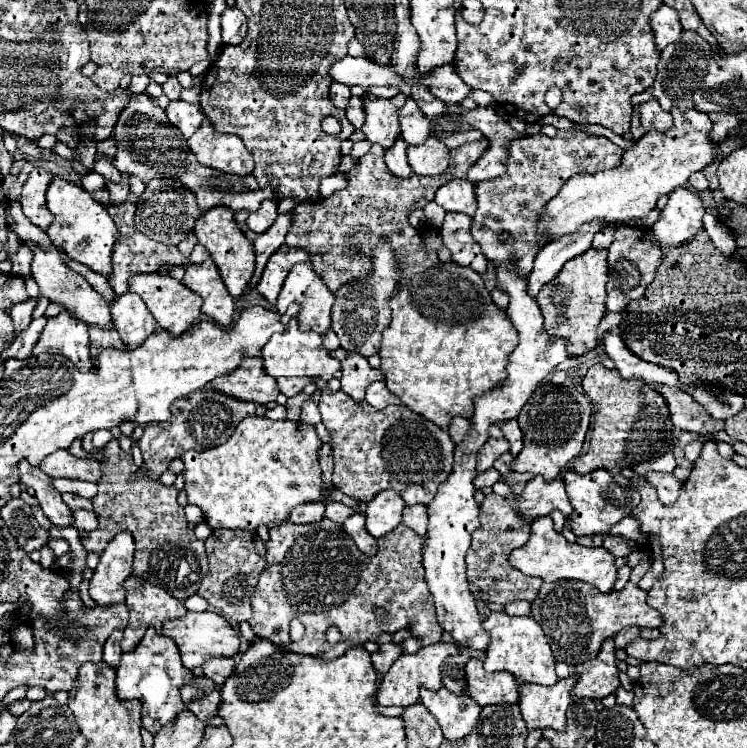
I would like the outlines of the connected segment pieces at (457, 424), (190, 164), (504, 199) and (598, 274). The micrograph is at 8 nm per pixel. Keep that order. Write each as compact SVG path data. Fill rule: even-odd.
M455 418L453 422L451 422L451 426L449 426L449 436L451 436L451 440L455 442L455 444L461 444L461 440L465 438L465 434L469 432L469 428L471 428L471 422L467 420L467 418Z
M135 94L127 108L121 112L117 124L115 124L115 142L117 142L117 154L111 160L111 164L129 176L141 178L145 184L163 178L163 176L175 176L185 188L191 188L195 192L197 204L201 212L207 212L209 208L215 206L227 206L233 212L239 210L257 210L263 200L273 200L273 190L271 188L259 188L257 180L253 174L249 176L235 176L235 174L225 174L213 168L207 168L195 160L195 154L189 150L187 140L177 128L167 120L167 114L161 106L153 102L149 94Z
M559 130L555 138L535 134L513 140L511 146L507 146L507 164L503 176L473 184L477 212L473 216L471 236L477 240L489 260L493 260L495 264L513 262L517 266L517 274L527 276L539 252L535 222L539 220L539 212L543 210L543 206L559 192L559 188L573 174L615 168L621 164L621 158L623 150L611 144L609 138L593 136L581 130ZM503 232L507 232L507 240L501 242Z
M589 248L583 256L575 256L569 260L561 272L555 276L551 284L545 284L537 294L537 304L541 306L541 314L545 318L545 330L551 336L569 338L569 354L579 356L585 350L597 344L597 324L605 316L605 284L609 280L607 268L607 250Z

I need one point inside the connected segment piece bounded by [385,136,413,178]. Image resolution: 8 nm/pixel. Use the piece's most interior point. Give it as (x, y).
(395, 158)

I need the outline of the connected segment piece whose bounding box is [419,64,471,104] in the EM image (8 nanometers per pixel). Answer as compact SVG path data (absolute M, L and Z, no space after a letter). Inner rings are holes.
M445 64L435 68L431 76L419 76L419 84L429 88L433 96L443 100L445 104L459 104L463 98L469 96L469 86L457 76L453 64Z

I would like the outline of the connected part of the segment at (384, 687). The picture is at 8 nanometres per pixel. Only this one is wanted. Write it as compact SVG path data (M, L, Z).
M443 642L425 646L415 654L399 656L393 662L391 670L383 674L383 682L381 682L379 692L377 692L377 702L381 706L411 706L411 704L415 704L419 700L419 688L421 686L425 686L429 690L439 690L443 686L439 668L441 668L441 662L447 656L449 656L449 644L443 644Z

